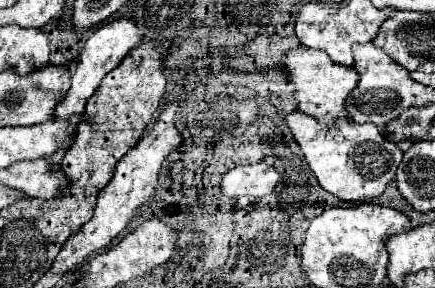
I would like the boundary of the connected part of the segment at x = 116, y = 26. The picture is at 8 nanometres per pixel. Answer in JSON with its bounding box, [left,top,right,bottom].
[56,16,140,118]

